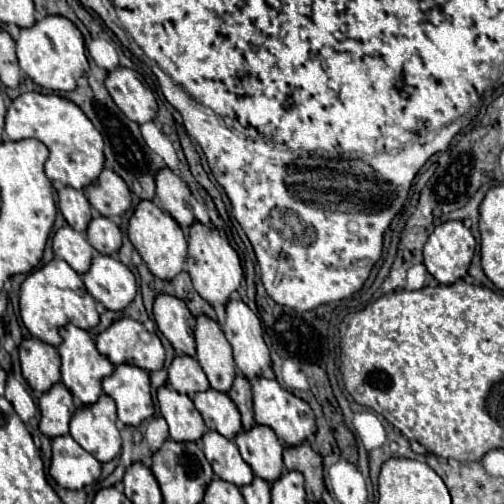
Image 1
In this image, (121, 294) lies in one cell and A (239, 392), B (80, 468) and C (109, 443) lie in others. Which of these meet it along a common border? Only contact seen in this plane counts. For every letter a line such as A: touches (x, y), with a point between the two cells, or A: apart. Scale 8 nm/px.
A: apart
B: apart
C: apart

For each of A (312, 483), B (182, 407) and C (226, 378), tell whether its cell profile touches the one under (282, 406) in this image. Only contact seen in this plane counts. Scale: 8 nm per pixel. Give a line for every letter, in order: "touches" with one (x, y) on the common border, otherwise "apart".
A: touches (297, 443)
B: apart
C: apart

